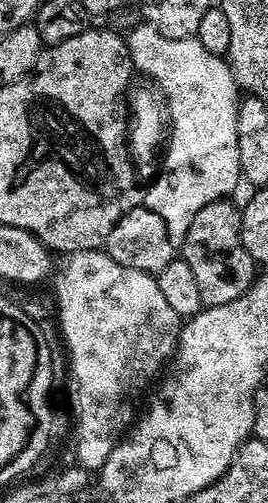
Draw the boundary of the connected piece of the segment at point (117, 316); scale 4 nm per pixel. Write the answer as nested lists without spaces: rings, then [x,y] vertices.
[[[105,249],[78,250],[65,261],[58,274],[56,318],[68,351],[72,382],[74,378],[74,450],[78,453],[77,461],[87,471],[98,472],[131,429],[136,418],[134,401],[150,381],[159,377],[158,369],[165,367],[177,350],[180,319],[160,293],[155,275],[116,264]]]

